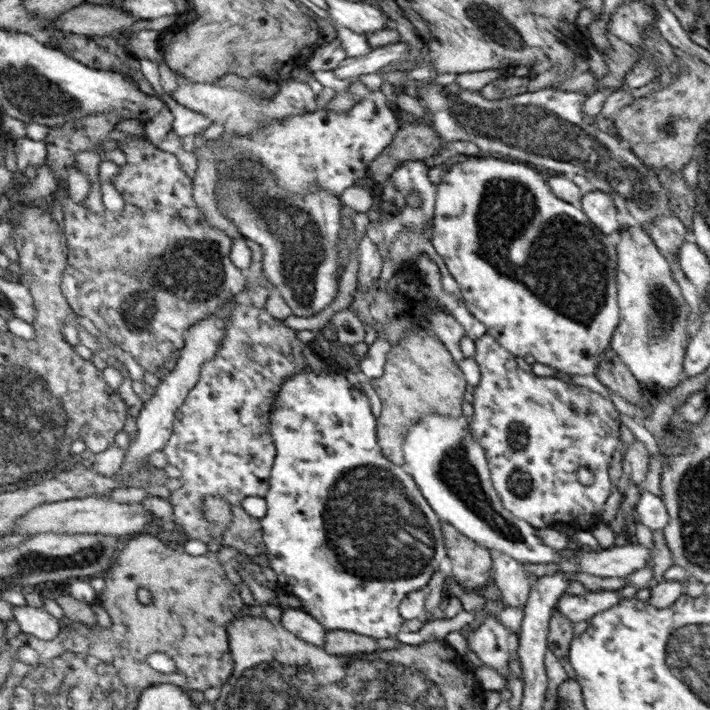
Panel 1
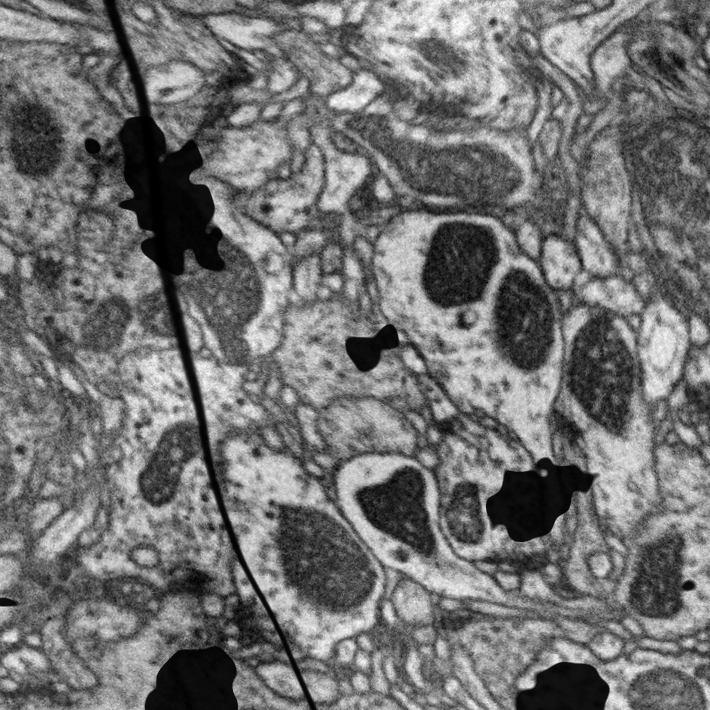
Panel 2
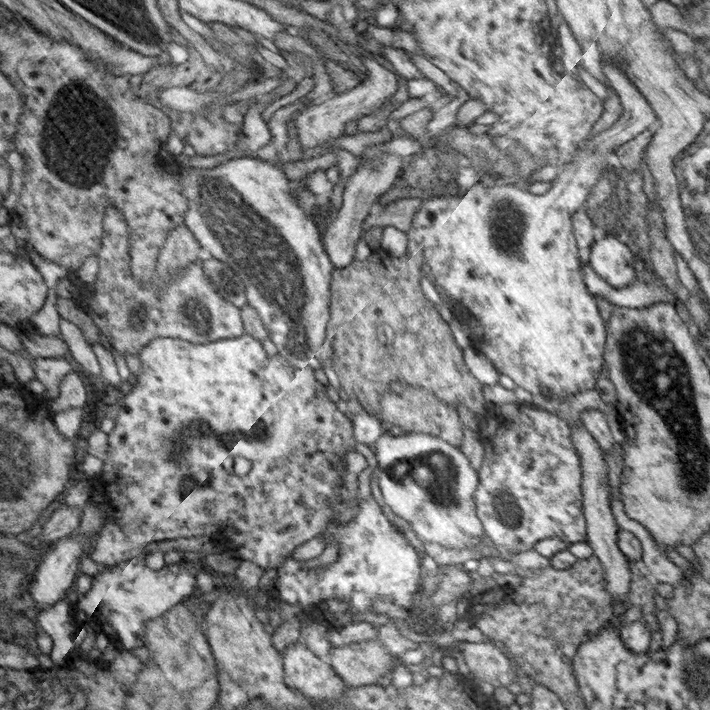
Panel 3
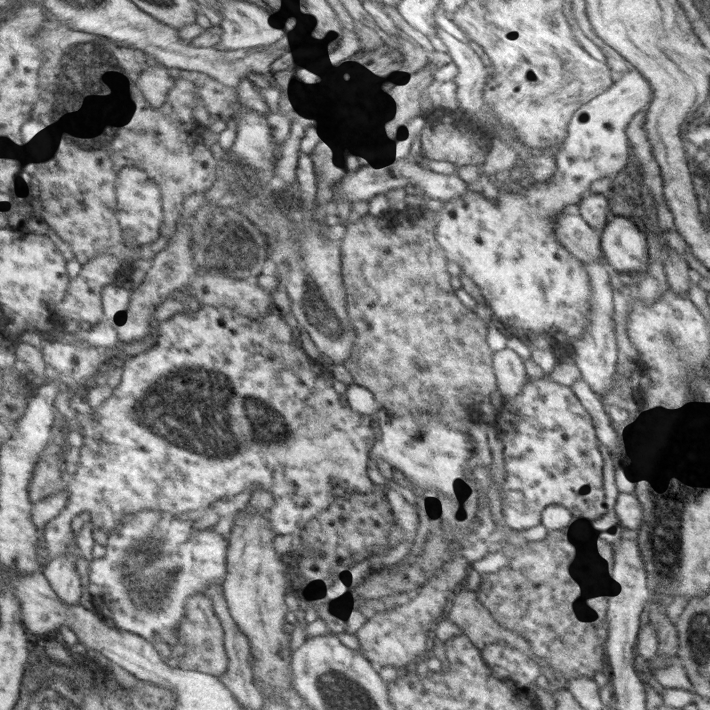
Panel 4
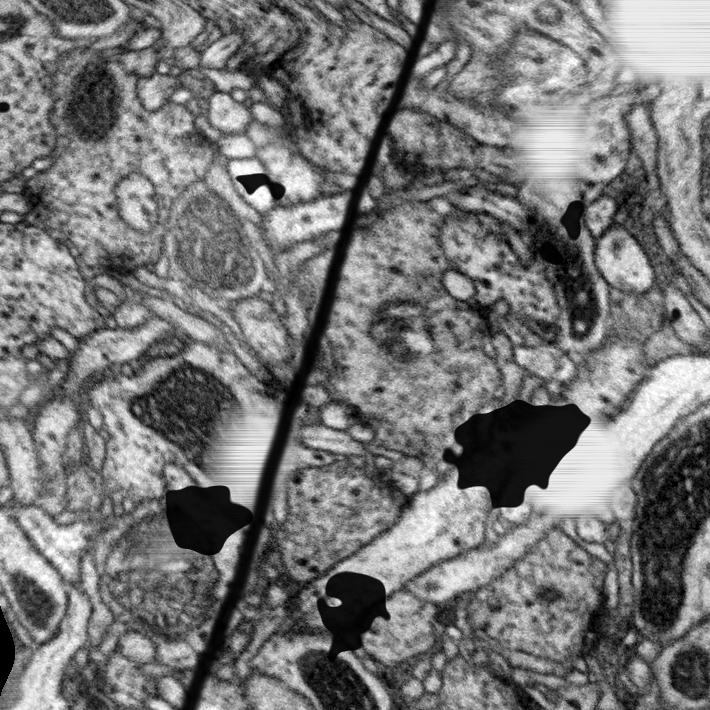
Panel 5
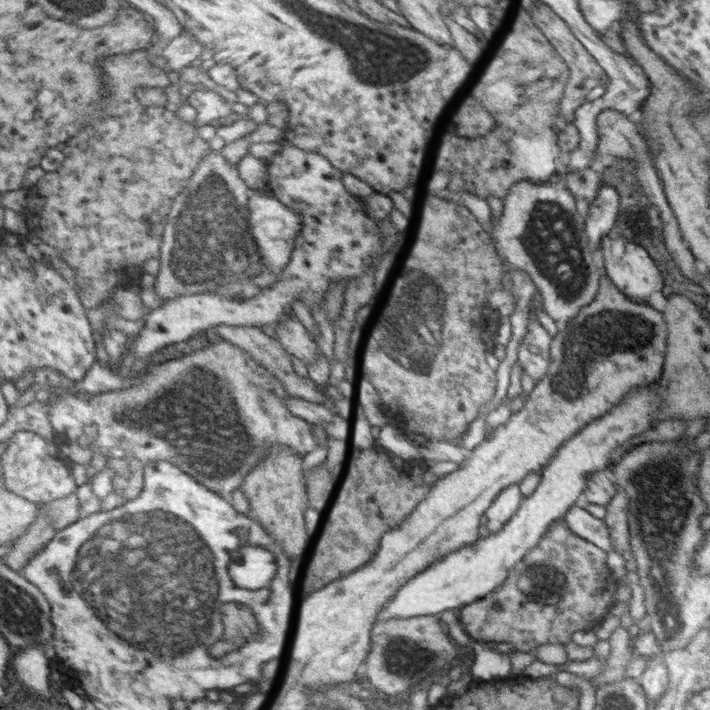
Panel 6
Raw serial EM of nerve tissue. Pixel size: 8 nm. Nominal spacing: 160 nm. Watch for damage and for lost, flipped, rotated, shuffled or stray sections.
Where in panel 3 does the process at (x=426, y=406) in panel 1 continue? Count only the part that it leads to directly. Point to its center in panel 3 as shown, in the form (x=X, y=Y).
(x=414, y=410)

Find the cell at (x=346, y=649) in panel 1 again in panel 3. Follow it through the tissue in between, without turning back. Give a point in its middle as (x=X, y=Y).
(x=365, y=663)

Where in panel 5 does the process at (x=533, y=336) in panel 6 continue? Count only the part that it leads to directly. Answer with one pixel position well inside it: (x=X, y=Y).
(x=547, y=362)

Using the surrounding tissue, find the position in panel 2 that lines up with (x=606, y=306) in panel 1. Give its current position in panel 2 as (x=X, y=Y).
(x=554, y=358)

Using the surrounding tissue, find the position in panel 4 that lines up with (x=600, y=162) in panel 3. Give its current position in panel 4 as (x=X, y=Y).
(x=606, y=133)

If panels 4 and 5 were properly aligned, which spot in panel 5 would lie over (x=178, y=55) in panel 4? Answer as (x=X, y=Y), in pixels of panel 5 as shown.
(x=178, y=57)

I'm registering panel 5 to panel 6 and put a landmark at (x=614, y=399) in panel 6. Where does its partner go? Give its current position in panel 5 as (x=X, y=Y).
(x=635, y=399)

